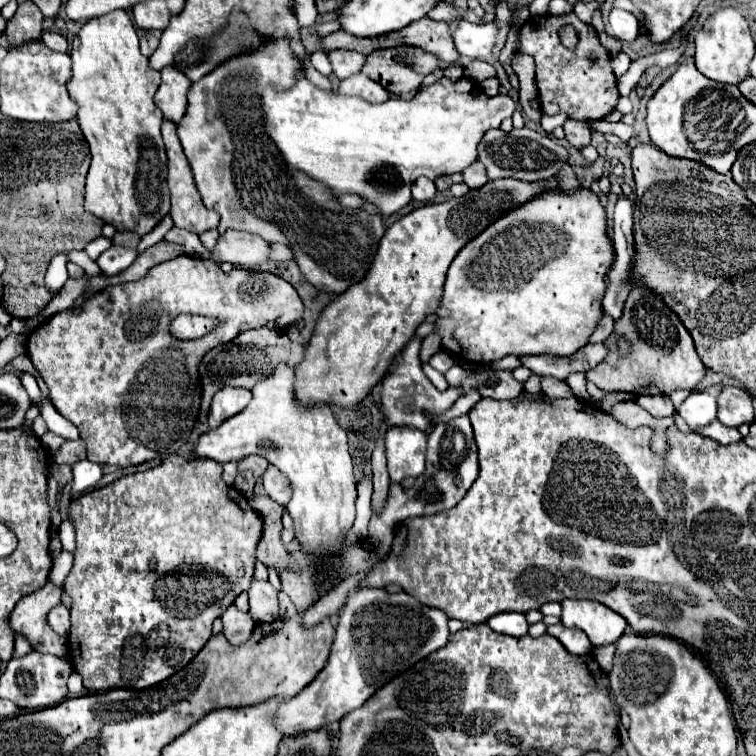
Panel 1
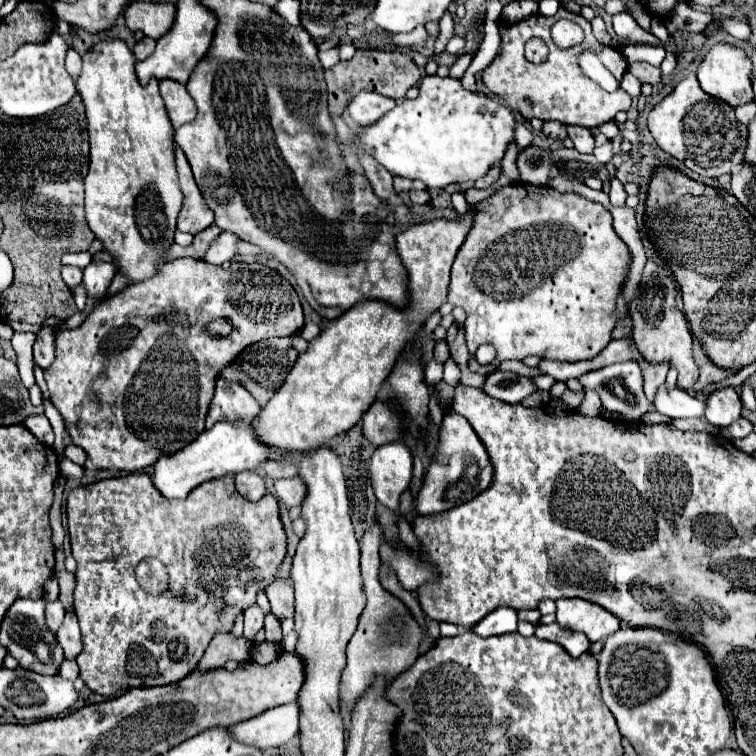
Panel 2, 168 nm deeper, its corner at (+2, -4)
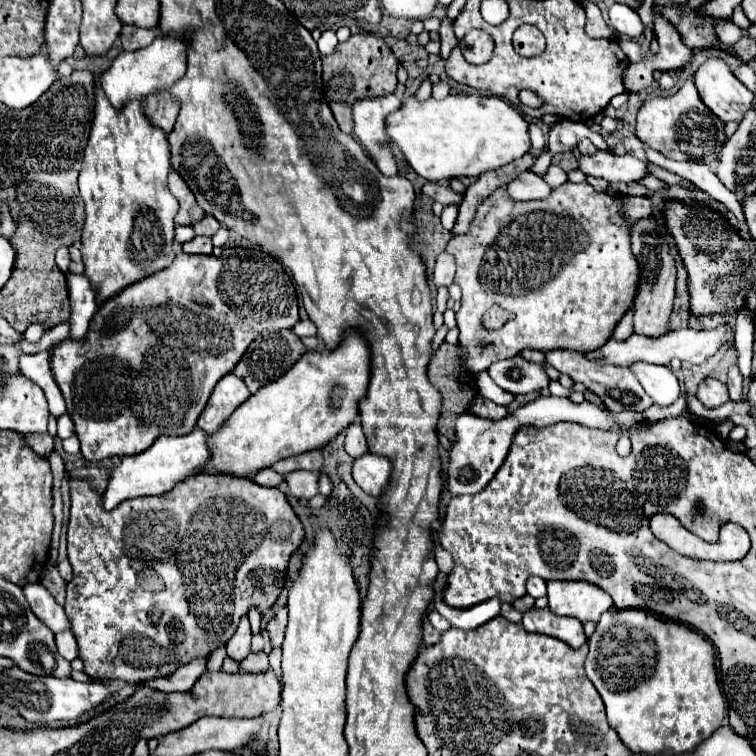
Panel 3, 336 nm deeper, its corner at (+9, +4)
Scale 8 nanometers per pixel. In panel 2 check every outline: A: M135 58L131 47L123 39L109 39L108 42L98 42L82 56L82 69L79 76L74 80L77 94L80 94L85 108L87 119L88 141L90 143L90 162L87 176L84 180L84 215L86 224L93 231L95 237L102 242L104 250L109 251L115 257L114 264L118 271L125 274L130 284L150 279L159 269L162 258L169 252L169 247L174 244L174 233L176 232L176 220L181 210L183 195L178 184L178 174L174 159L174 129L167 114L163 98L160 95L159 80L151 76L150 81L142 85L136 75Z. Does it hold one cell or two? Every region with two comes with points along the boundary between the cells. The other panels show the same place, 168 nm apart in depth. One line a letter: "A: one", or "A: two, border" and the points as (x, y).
A: one

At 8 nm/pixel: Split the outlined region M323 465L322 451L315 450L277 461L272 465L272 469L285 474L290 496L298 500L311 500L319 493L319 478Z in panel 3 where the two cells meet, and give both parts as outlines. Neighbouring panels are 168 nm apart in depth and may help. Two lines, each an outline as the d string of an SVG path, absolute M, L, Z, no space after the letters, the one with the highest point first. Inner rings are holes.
M315 450L304 452L302 454L287 457L282 461L277 461L272 465L272 469L281 474L287 474L291 471L307 470L322 471L324 465L324 456L322 451Z
M298 470L285 474L289 495L298 500L311 500L319 493L319 478L322 471Z

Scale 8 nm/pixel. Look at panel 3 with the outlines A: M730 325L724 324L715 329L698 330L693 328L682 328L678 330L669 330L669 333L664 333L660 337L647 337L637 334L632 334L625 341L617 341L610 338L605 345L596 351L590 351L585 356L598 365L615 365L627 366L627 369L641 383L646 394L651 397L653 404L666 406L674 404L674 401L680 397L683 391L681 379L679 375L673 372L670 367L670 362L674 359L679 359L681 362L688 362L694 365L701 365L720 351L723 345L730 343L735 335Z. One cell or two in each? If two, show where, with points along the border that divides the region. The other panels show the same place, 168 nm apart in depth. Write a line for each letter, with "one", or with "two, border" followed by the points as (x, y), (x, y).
A: two, border (627, 366), (638, 360), (669, 366)

